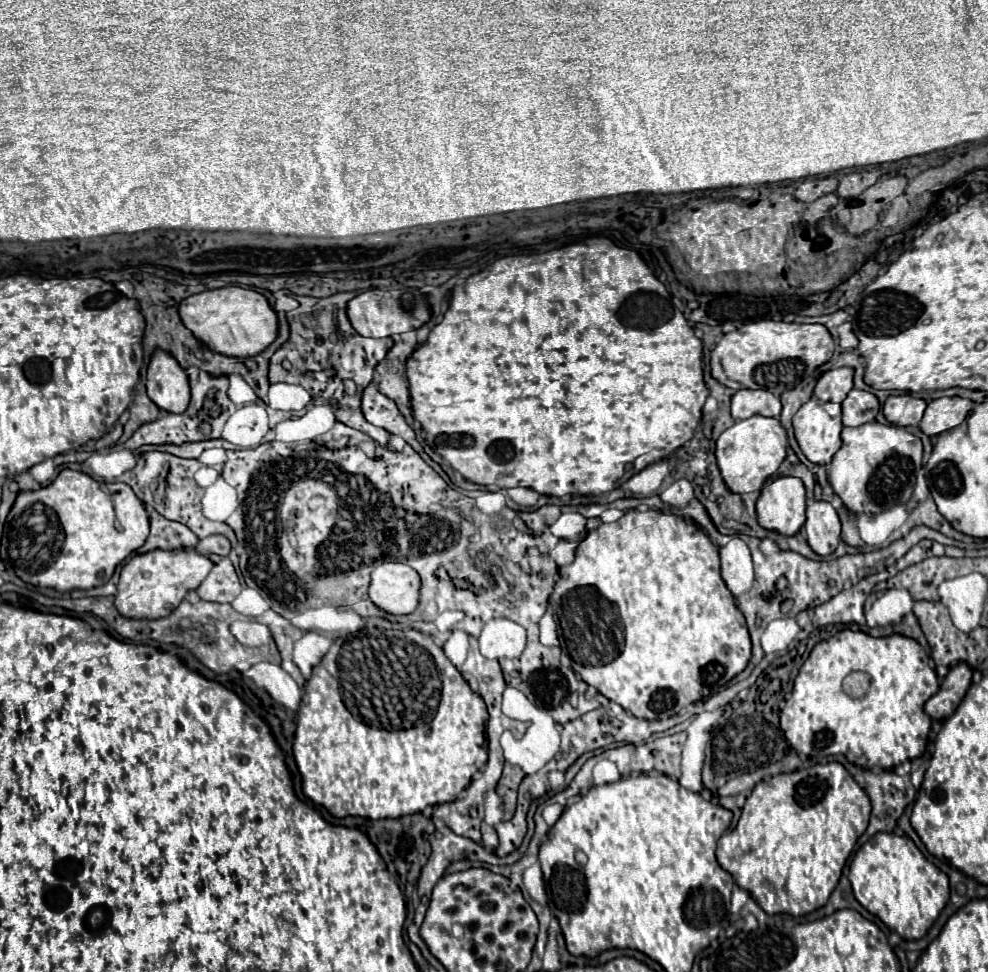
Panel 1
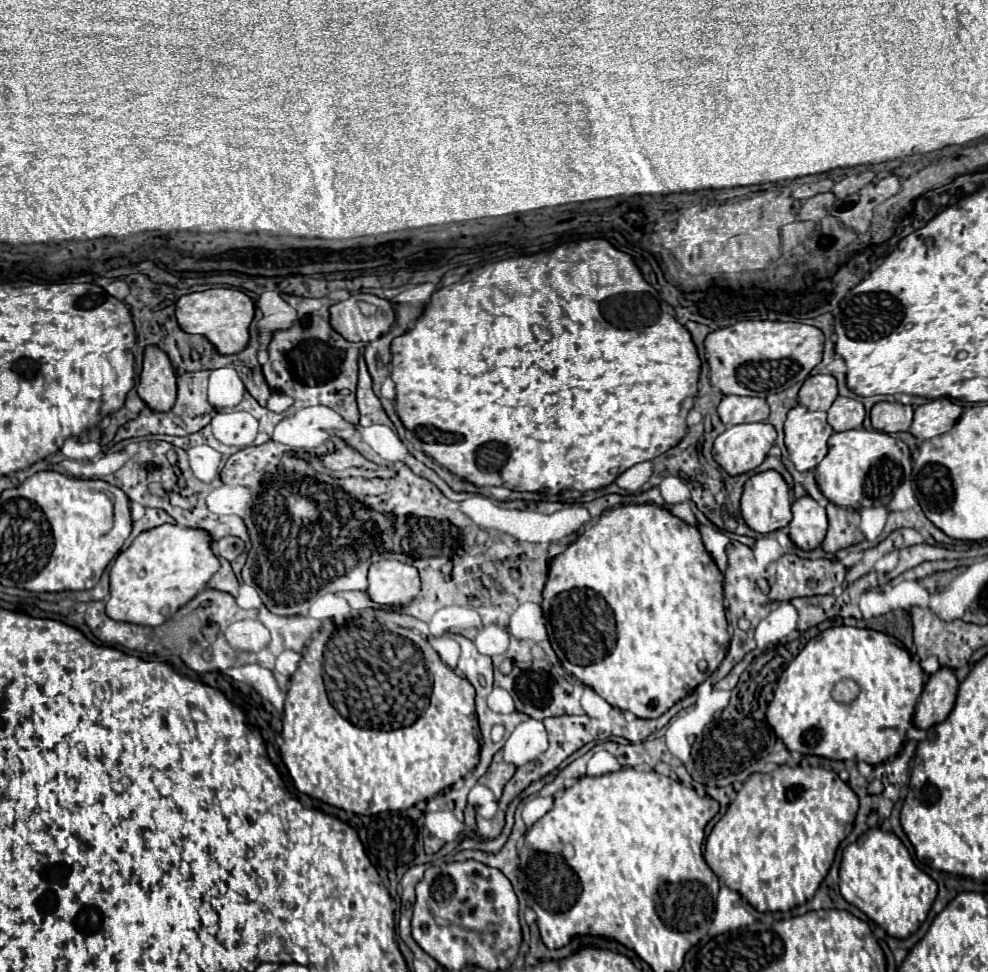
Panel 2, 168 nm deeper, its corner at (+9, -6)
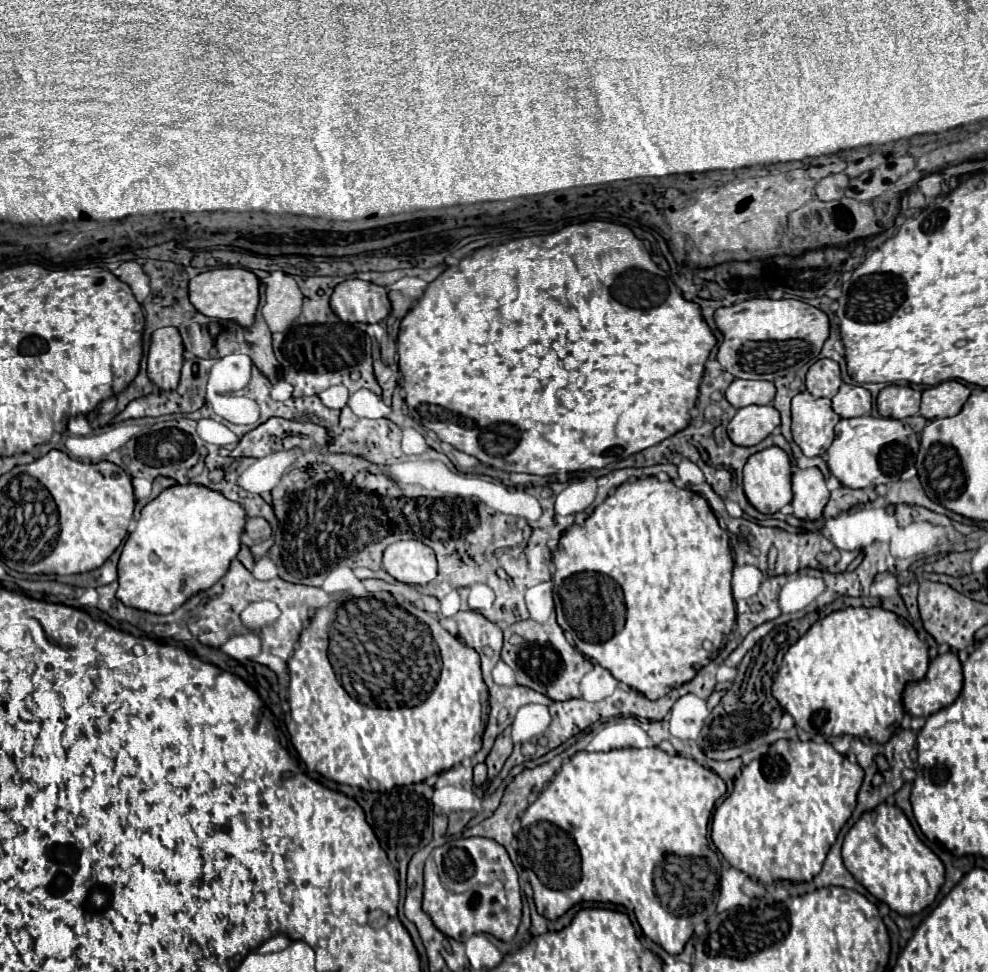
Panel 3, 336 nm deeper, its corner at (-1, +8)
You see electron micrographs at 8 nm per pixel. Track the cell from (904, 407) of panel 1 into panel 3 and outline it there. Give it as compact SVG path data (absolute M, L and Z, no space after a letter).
M886 386L878 398L878 412L886 418L908 418L908 416L916 416L918 414L918 408L920 408L920 392L910 388L910 386L904 386L904 388L898 388L898 386Z

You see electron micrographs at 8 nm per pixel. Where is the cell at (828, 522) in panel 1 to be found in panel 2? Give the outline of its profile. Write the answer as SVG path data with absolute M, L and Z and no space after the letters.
M802 496L792 502L790 540L802 550L814 550L822 544L828 528L826 510L810 496Z

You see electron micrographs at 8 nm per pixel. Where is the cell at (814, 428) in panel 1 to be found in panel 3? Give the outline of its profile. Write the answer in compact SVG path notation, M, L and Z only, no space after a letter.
M810 392L792 398L792 436L806 456L822 456L830 448L838 420L828 398L814 398Z

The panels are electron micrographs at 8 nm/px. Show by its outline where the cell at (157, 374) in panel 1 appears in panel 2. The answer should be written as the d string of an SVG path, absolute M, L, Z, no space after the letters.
M146 346L138 396L156 412L168 412L176 400L176 374L166 352Z

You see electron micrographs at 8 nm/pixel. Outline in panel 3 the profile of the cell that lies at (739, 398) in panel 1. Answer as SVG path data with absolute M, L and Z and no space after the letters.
M734 380L726 390L726 400L734 408L744 408L750 404L772 404L776 396L776 386L764 380Z

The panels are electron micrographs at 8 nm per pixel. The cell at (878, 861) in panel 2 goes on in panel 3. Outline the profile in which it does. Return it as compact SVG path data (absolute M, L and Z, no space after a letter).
M880 804L848 830L842 846L842 860L848 872L880 902L902 916L914 916L928 908L944 884L944 864L916 836L912 824L898 806Z

